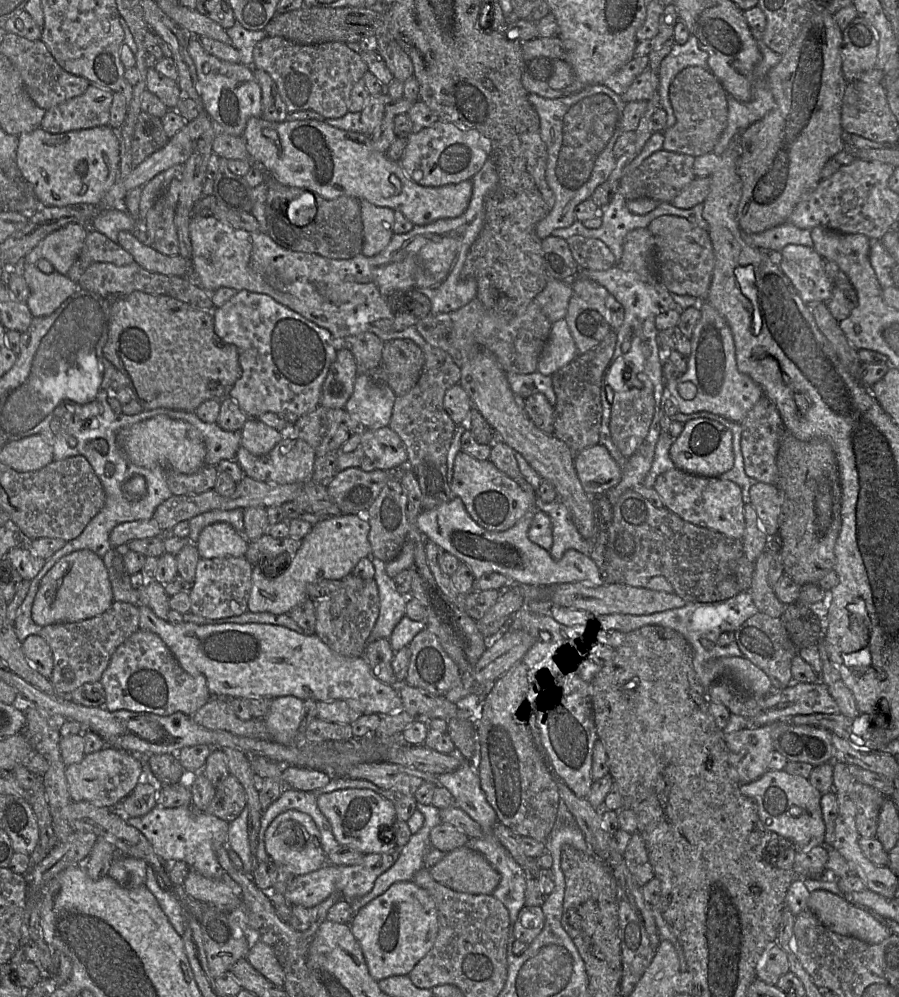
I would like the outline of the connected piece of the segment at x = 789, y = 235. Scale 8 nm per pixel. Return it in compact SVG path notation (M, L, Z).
M790 222L767 229L760 233L744 234L743 240L768 252L780 252L786 245L795 244L814 248L810 229L801 229Z

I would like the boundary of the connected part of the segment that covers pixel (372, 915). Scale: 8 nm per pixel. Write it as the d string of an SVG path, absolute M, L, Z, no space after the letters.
M413 881L397 882L362 907L351 921L370 975L377 981L408 975L432 949L438 935L438 911L432 896Z

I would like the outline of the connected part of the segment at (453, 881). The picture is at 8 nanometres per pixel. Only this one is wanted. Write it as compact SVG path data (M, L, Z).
M467 845L446 853L441 861L430 868L430 872L437 882L462 893L492 895L500 882L500 874L486 858Z

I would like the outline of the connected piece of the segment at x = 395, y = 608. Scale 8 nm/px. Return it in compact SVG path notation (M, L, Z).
M374 556L370 557L375 568L374 580L378 586L380 611L366 644L378 639L390 638L396 625L406 615L408 599L407 596L398 592L393 579L388 576L386 563Z

